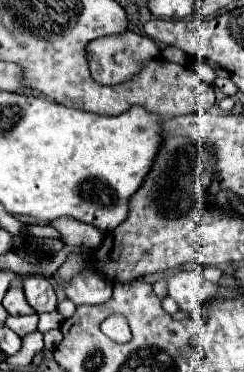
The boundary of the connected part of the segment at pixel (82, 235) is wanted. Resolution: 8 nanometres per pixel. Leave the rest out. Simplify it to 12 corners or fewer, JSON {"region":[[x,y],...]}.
{"region":[[73,218],[53,220],[61,240],[71,246],[97,248],[103,234]]}

